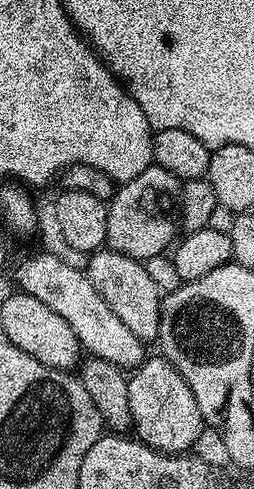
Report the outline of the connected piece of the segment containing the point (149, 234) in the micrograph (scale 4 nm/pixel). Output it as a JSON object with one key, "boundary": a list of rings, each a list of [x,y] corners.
{"boundary":[[[155,164],[148,166],[146,172],[142,172],[134,180],[123,183],[107,203],[107,249],[141,260],[164,254],[167,246],[169,245],[169,249],[178,238],[176,226],[178,227],[181,187],[181,179]]]}

